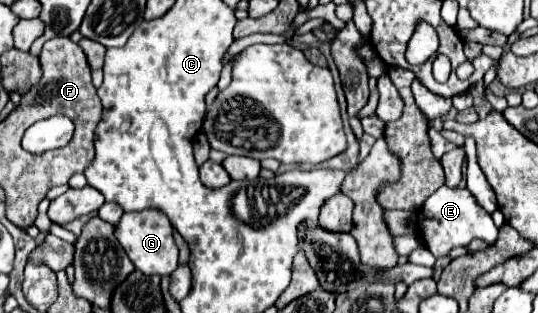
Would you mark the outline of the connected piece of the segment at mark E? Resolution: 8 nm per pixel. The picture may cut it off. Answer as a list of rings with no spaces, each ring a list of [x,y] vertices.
[[[446,185],[437,189],[429,199],[425,199],[425,203],[417,213],[417,225],[419,225],[421,241],[425,241],[425,247],[435,257],[445,257],[453,247],[469,245],[471,239],[475,237],[485,239],[491,245],[499,233],[491,215],[477,205],[477,201],[473,199],[473,195],[467,188],[449,188]]]

